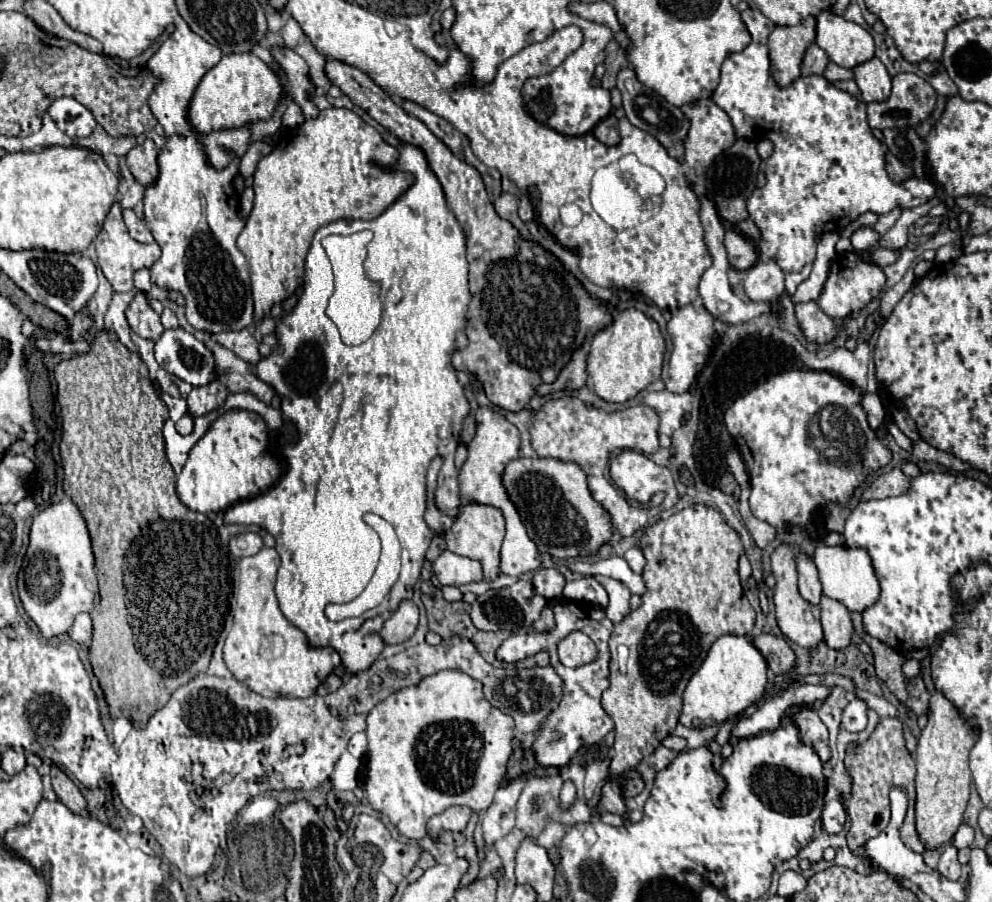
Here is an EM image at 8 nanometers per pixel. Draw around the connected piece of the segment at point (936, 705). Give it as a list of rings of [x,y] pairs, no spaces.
[[[938,691],[930,699],[928,725],[916,749],[916,831],[926,851],[936,851],[952,841],[958,831],[970,795],[968,755],[976,743],[976,733],[960,717],[958,709]]]

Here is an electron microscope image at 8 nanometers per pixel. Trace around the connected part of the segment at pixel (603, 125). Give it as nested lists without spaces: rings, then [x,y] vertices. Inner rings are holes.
[[[608,115],[606,119],[602,119],[594,129],[594,137],[604,143],[604,145],[616,145],[620,141],[620,135],[618,135],[618,119],[614,115]]]

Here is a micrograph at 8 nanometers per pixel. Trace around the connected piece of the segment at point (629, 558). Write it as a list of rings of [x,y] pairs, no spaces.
[[[638,545],[632,547],[632,549],[628,549],[626,555],[624,555],[624,559],[626,559],[626,563],[630,565],[630,569],[634,573],[642,573],[642,569],[646,565],[646,557],[644,557],[644,553],[642,553],[642,549]]]

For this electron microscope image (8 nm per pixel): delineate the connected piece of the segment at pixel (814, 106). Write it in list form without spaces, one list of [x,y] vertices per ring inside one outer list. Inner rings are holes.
[[[746,9],[742,13],[742,21],[750,31],[752,41],[744,51],[726,57],[722,63],[722,81],[712,99],[730,115],[736,131],[748,131],[748,138],[752,138],[750,140],[757,139],[760,133],[759,138],[768,137],[774,143],[772,157],[764,159],[760,165],[768,183],[754,191],[748,201],[750,219],[762,231],[762,241],[758,241],[760,255],[774,259],[784,273],[800,271],[806,263],[814,261],[816,243],[822,233],[842,231],[848,223],[866,211],[884,215],[894,207],[915,207],[936,196],[936,188],[927,179],[911,177],[897,185],[890,181],[884,169],[884,153],[888,152],[888,148],[872,135],[872,129],[866,121],[864,101],[858,101],[850,93],[836,89],[822,75],[800,77],[790,87],[780,89],[766,69],[766,65],[770,65],[766,41],[774,31],[774,23],[758,9]]]

